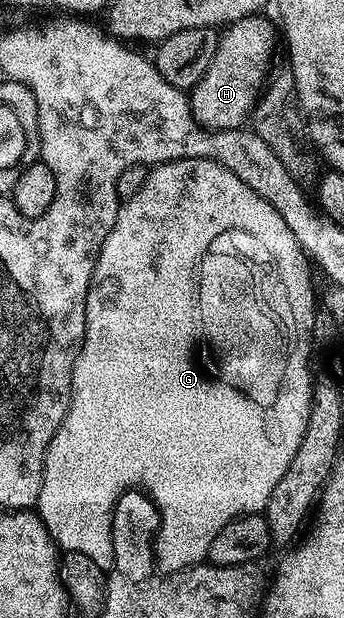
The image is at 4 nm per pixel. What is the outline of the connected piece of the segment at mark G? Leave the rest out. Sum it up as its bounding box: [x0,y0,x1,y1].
[36,158,314,574]

